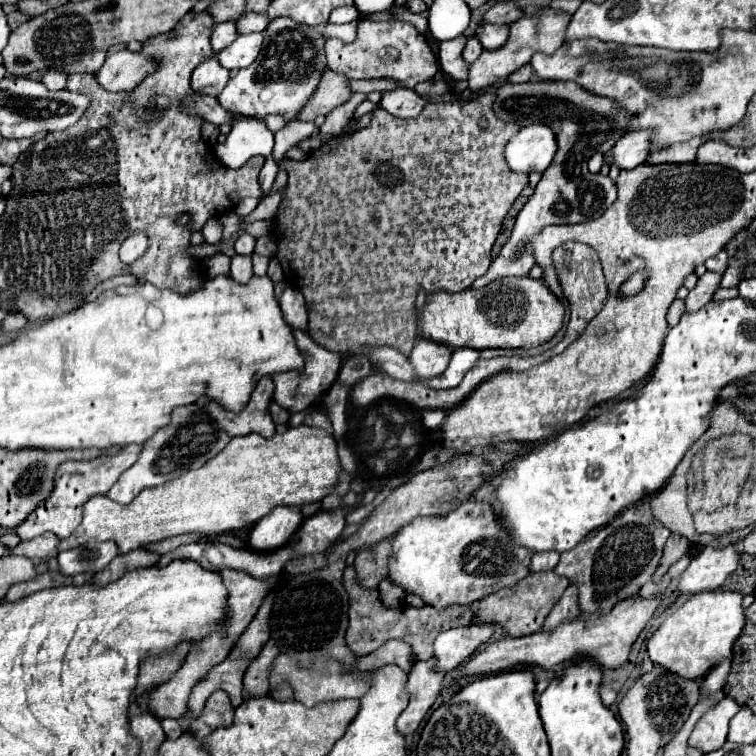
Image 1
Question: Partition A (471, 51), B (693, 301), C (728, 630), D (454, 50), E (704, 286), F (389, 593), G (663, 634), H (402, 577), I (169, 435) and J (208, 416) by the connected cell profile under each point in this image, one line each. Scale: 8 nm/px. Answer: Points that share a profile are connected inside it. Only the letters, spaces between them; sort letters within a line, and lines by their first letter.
A
B E
C G
D
F
H
I J

